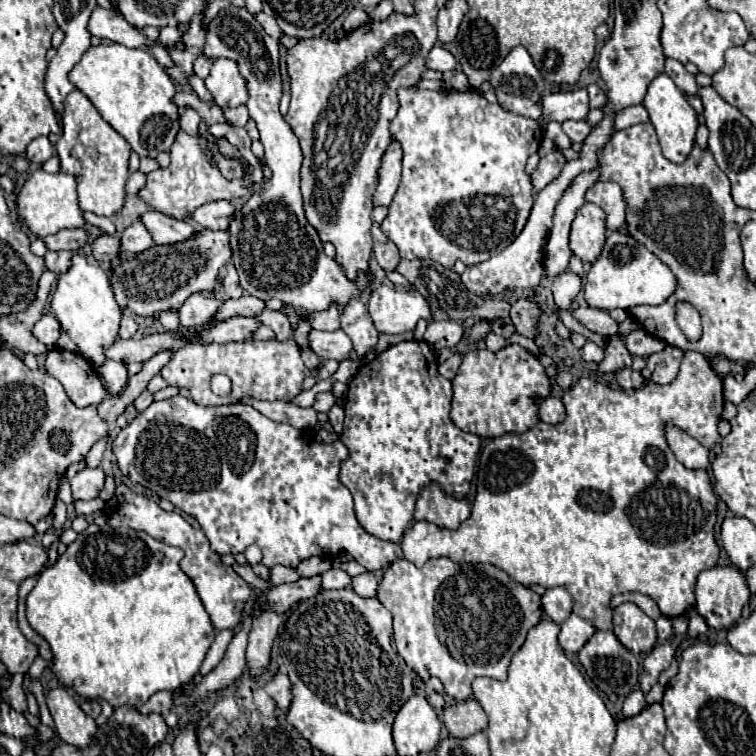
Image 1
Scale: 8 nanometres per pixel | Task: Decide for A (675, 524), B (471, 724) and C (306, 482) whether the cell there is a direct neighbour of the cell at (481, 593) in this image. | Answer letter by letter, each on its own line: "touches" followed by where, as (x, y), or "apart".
A: touches (470, 564)
B: touches (463, 700)
C: touches (393, 561)

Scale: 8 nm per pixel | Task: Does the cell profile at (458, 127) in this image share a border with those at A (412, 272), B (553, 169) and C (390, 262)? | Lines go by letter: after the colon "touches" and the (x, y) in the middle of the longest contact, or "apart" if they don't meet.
A: touches (412, 259)
B: touches (532, 186)
C: touches (390, 240)

